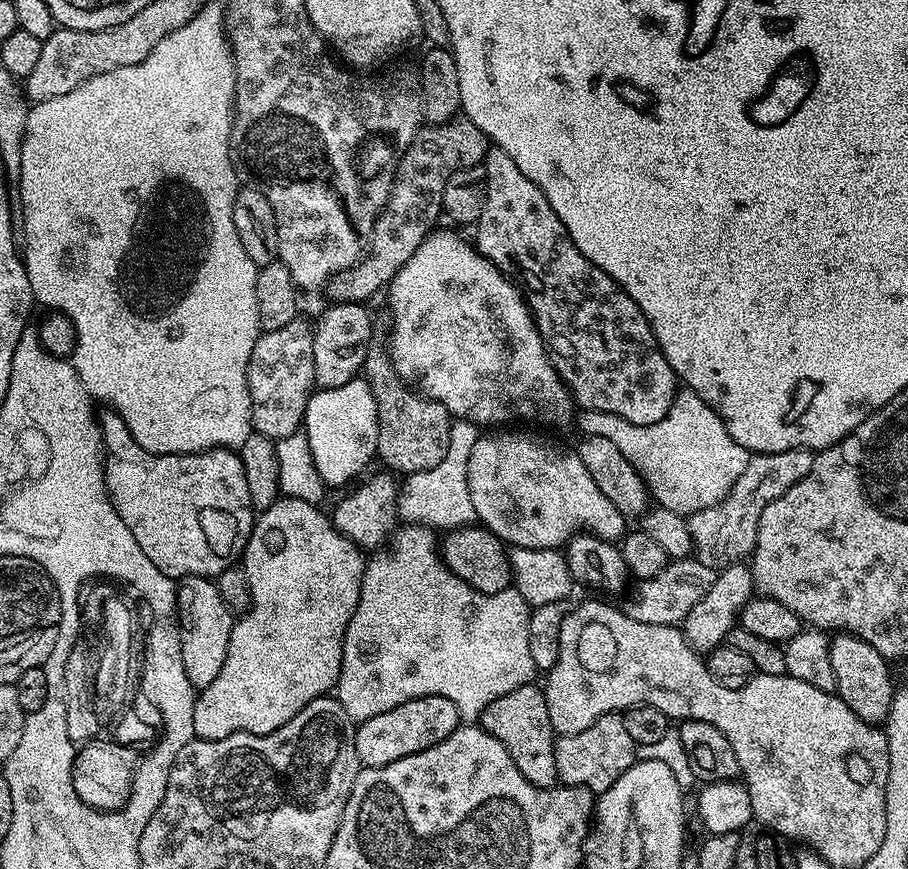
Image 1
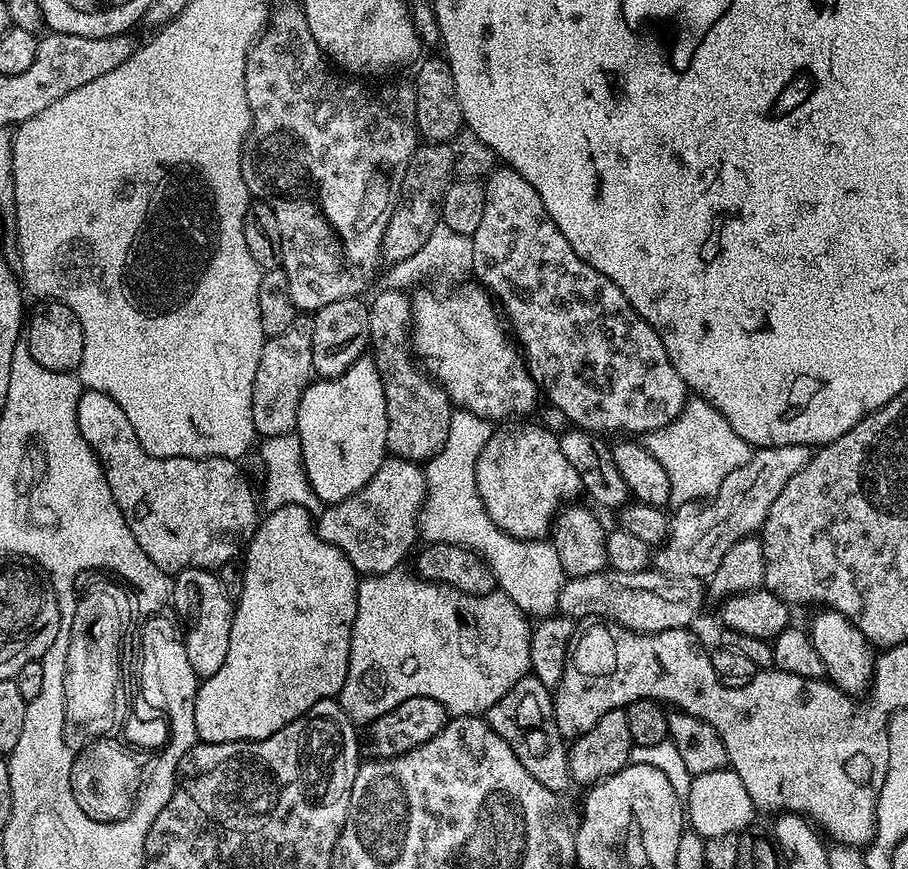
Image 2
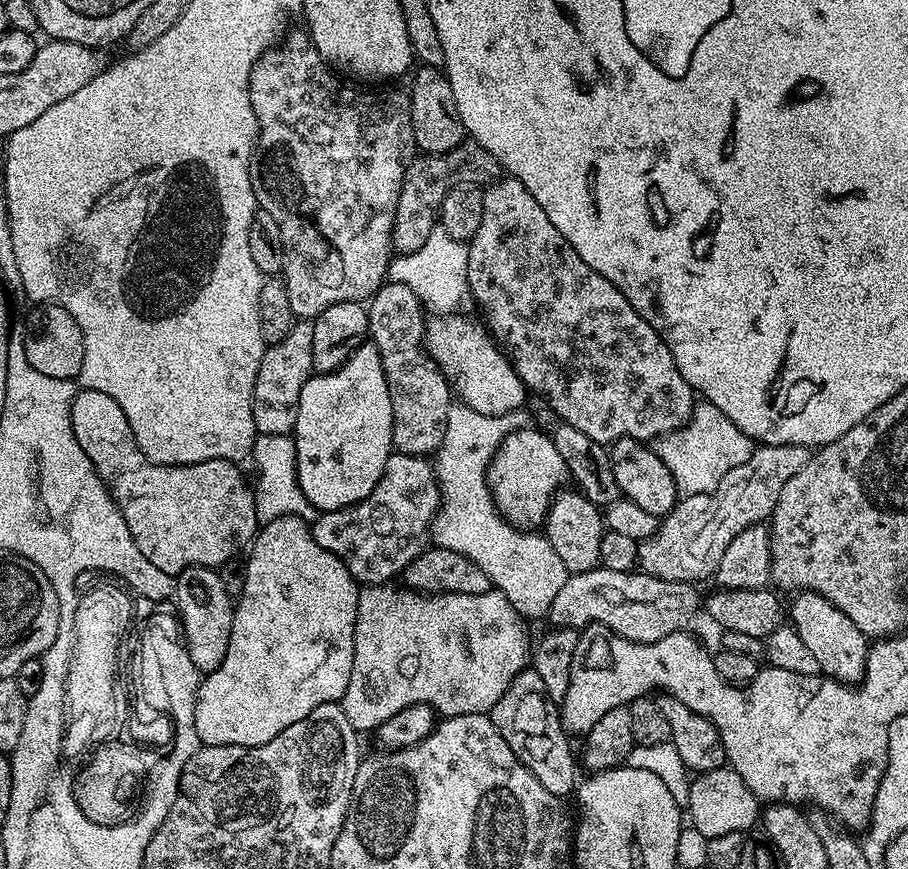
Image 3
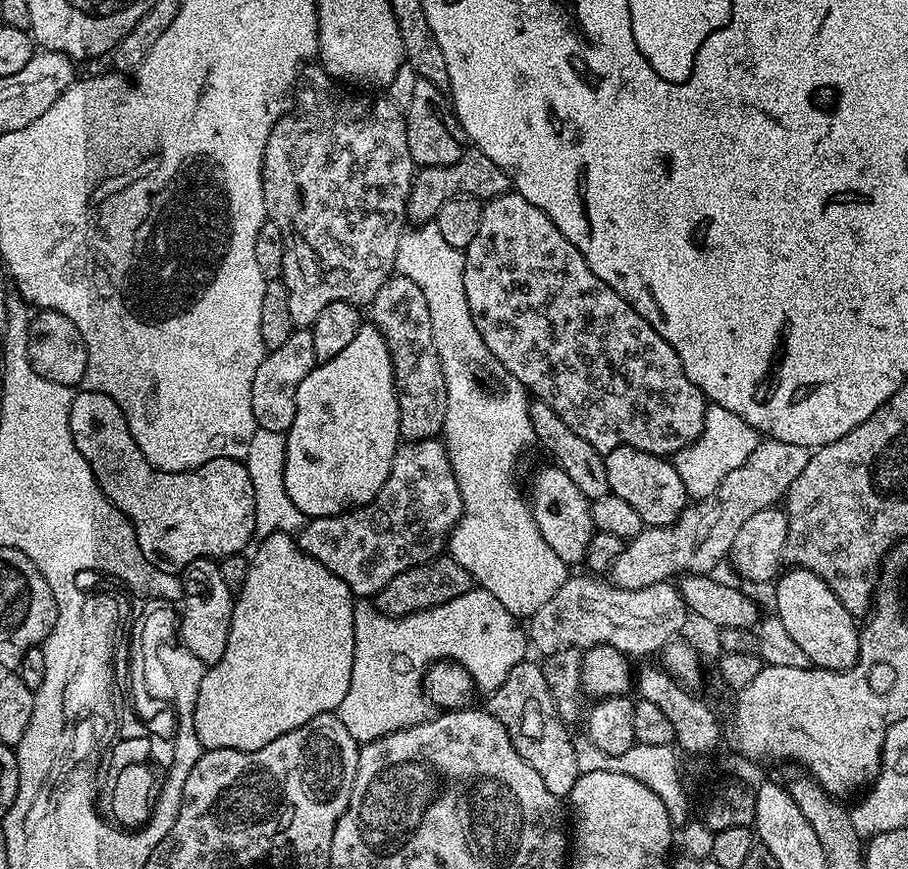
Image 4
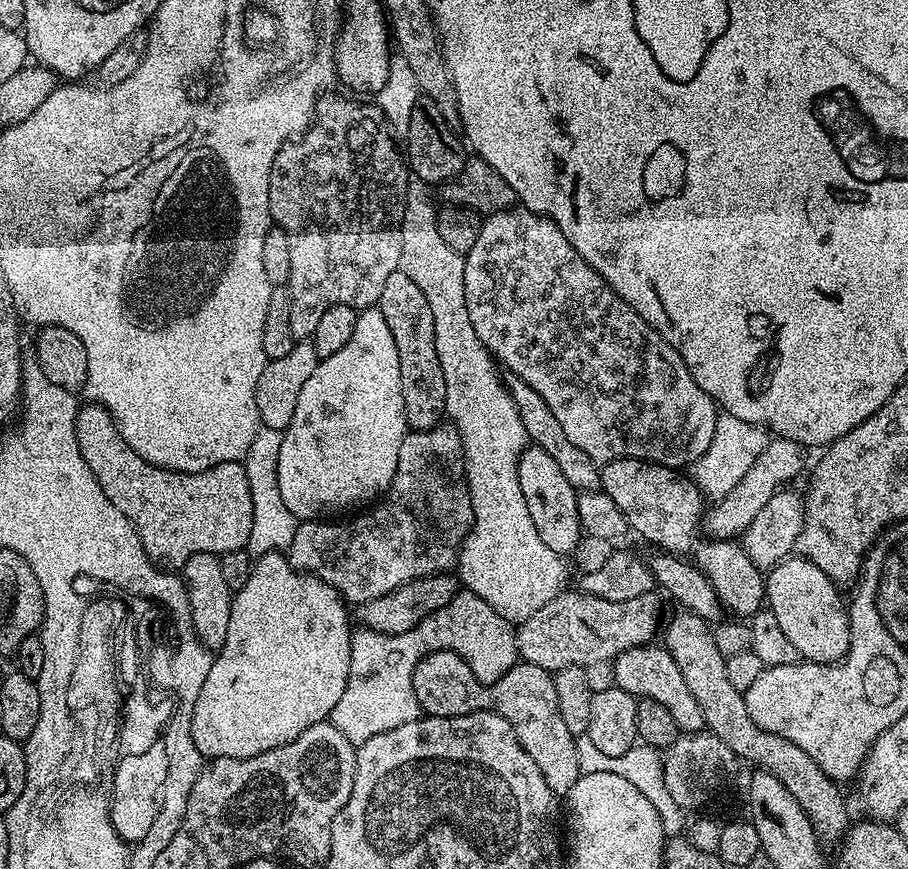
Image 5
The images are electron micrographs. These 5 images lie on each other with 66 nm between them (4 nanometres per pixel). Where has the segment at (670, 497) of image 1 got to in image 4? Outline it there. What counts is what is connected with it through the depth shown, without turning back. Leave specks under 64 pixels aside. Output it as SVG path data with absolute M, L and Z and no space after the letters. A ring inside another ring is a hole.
M709 403L702 434L693 444L686 446L674 457L678 478L682 478L689 497L711 497L716 487L724 481L724 476L730 474L730 470L738 470L738 466L742 466L742 462L746 462L746 458L754 454L761 439L760 433L754 431L746 422L742 422L738 414L730 414L730 410Z

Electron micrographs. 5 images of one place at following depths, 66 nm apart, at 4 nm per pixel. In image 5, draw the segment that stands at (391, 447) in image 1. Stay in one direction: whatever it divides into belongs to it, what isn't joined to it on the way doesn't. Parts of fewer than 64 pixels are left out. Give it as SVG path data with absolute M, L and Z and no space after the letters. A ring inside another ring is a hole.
M397 270L390 274L390 278L386 278L386 286L382 286L378 307L382 318L386 318L386 326L390 326L390 334L394 334L394 346L398 346L398 370L402 370L402 402L409 429L421 432L427 428L437 427L445 415L446 378L442 378L442 362L438 362L434 338L434 314L430 314L430 302L426 302L426 294L418 290L418 286L405 272Z

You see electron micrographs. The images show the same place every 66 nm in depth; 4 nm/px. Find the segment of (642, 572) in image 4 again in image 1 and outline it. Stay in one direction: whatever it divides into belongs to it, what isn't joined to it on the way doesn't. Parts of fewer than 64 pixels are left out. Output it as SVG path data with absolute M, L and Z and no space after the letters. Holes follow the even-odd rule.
M806 448L753 455L746 470L742 470L742 478L734 482L722 502L687 517L695 559L713 566L727 566L751 557L756 549L758 518L762 518L762 510L766 510L774 498L786 494L794 482L810 474L812 458L813 453Z

